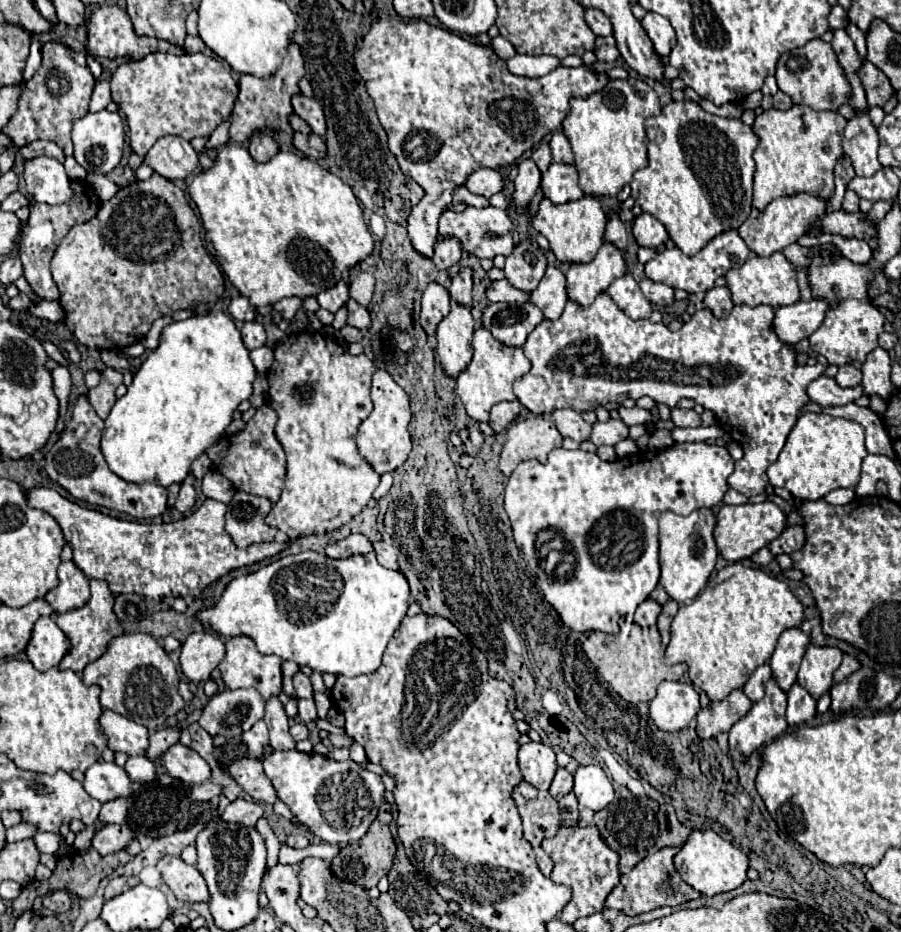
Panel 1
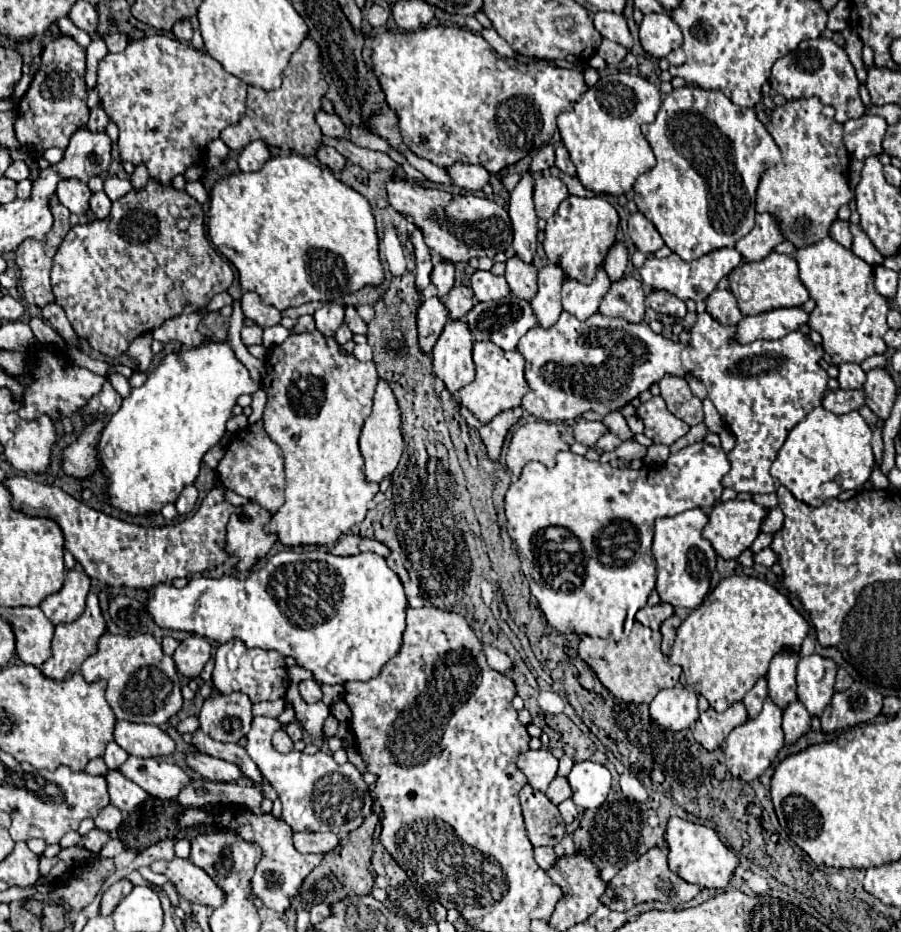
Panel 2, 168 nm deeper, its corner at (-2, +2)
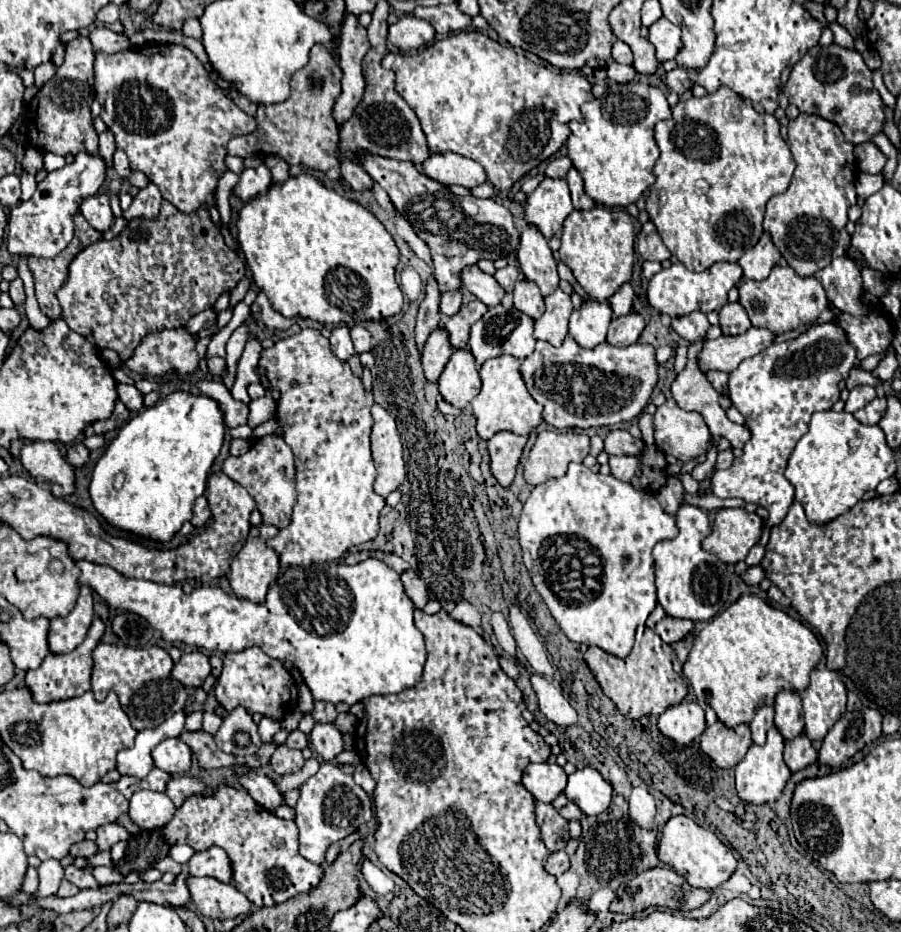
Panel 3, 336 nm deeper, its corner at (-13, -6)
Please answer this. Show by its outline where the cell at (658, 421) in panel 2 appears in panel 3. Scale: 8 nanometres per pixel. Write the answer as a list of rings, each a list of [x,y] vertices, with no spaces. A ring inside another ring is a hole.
[[[668,398],[654,414],[654,440],[664,454],[688,462],[708,450],[710,432],[698,412],[686,412]]]

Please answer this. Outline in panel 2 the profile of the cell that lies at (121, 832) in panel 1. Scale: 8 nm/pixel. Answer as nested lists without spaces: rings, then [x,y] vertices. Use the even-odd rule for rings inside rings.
[[[91,830],[91,832],[87,832],[85,836],[81,836],[81,846],[83,848],[87,848],[87,850],[91,850],[93,854],[97,854],[103,846],[105,846],[105,842],[109,840],[109,834],[103,834],[103,830]]]

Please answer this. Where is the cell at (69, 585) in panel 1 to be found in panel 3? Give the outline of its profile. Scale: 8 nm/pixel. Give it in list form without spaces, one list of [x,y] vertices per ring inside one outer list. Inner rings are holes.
[[[82,584],[74,610],[68,616],[56,616],[50,620],[50,652],[70,652],[86,638],[86,632],[94,618],[92,602],[92,588],[88,584]]]

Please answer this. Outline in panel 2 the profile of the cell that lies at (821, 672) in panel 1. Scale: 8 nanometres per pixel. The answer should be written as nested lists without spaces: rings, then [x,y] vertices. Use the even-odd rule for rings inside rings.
[[[811,654],[811,656],[803,656],[799,660],[799,664],[797,664],[797,698],[811,716],[821,716],[825,706],[831,702],[831,696],[835,694],[835,690],[833,690],[835,674],[837,674],[837,666],[829,658]]]

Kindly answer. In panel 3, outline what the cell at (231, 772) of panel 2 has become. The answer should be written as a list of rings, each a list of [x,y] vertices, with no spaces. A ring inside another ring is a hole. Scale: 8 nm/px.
[[[246,772],[246,774],[238,774],[238,782],[248,790],[248,794],[266,810],[274,810],[276,806],[284,804],[284,798],[280,796],[276,784],[262,772]]]

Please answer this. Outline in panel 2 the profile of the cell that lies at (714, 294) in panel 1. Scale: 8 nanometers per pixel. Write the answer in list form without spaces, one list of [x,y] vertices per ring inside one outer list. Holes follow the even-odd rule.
[[[715,290],[709,298],[707,298],[707,312],[721,324],[727,326],[735,326],[739,324],[739,320],[743,318],[743,314],[739,312],[737,300],[731,294],[731,290]]]

